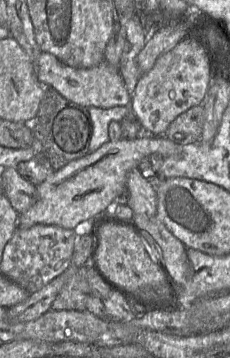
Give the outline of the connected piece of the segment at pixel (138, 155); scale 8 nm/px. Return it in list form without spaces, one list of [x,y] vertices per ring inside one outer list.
[[[144,129],[143,135],[133,140],[109,140],[95,152],[69,162],[38,185],[36,201],[26,212],[19,214],[17,229],[35,224],[74,229],[80,223],[90,224],[99,216],[112,212],[114,204],[126,203],[127,176],[143,159],[153,154],[170,157],[180,153],[181,148],[165,136],[145,134]]]

